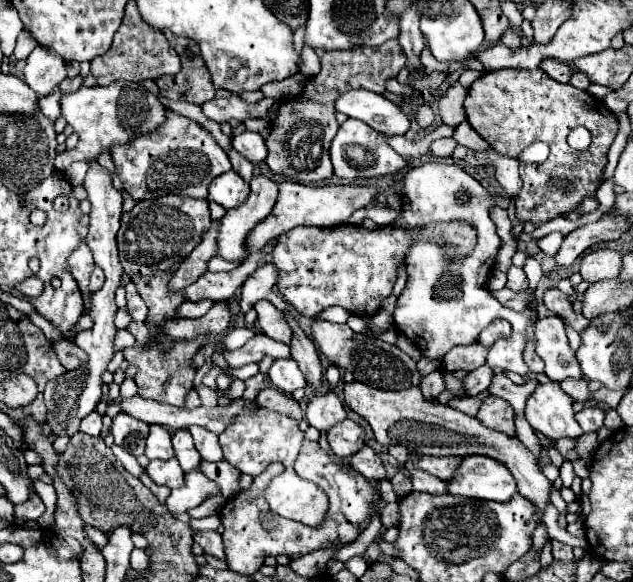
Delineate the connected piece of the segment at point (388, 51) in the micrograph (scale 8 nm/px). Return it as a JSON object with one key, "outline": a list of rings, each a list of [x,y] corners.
{"outline":[[[390,39],[374,49],[348,49],[348,51],[325,52],[315,49],[322,69],[318,75],[310,77],[300,95],[292,99],[280,101],[278,113],[272,121],[270,135],[266,139],[268,147],[268,167],[276,175],[284,175],[294,183],[308,183],[308,181],[322,181],[332,175],[330,165],[330,143],[338,131],[336,123],[336,109],[334,101],[338,95],[350,89],[368,89],[384,93],[386,79],[396,77],[398,71],[406,65],[406,55],[398,43],[398,39]]]}

